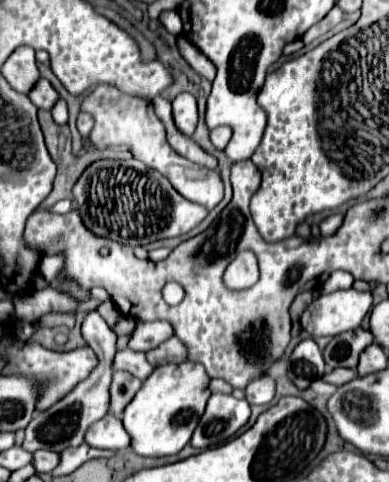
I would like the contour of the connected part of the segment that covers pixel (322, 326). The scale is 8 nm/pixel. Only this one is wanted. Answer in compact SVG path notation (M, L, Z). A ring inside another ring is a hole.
M354 288L320 294L302 316L302 328L310 336L336 336L356 330L372 308L372 294Z

